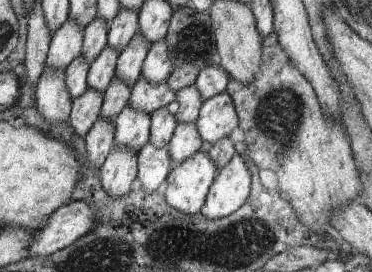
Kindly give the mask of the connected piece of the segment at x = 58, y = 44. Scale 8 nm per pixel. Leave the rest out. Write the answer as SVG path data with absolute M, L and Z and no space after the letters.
M68 17L52 35L46 67L55 71L66 70L71 60L80 55L82 45L83 29Z

